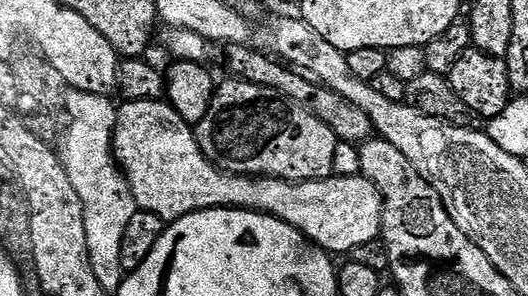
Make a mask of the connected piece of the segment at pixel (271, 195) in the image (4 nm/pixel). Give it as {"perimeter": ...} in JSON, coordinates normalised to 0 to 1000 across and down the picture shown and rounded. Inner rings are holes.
{"perimeter":[[[313,334],[239,338],[216,395],[216,544],[231,571],[263,706],[286,716],[309,750],[337,743],[396,703],[460,703],[464,716],[500,716],[568,777],[581,811],[614,851],[659,858],[691,824],[710,821],[723,794],[723,659],[684,588],[634,588],[617,608],[534,611],[498,595],[449,595],[422,581],[390,530],[375,490],[369,436]]]}

